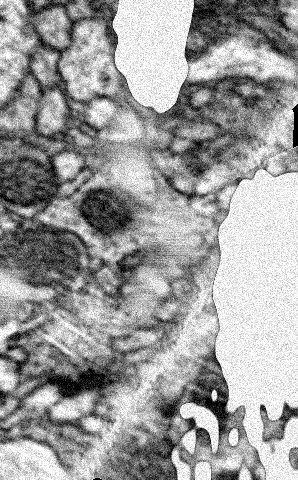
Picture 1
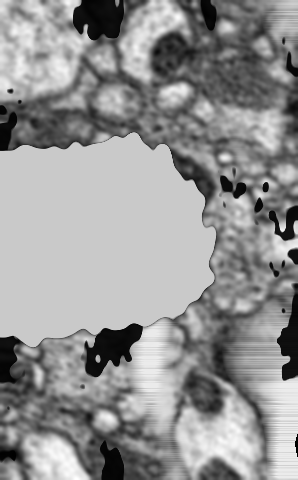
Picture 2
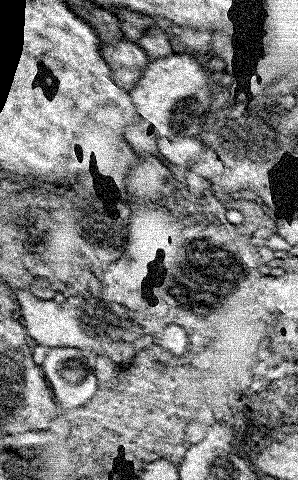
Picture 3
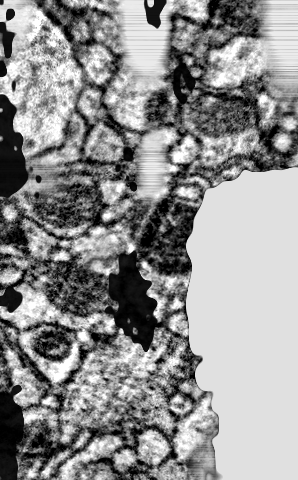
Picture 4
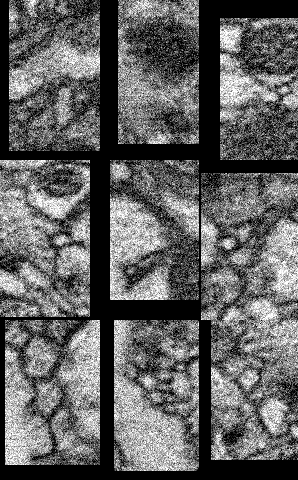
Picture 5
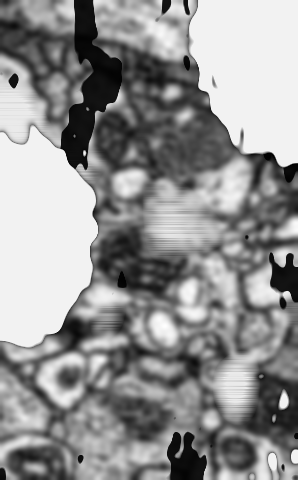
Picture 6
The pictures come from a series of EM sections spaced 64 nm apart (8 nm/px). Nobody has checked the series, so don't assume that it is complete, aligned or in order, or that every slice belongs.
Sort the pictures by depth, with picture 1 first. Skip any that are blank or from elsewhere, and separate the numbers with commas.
1, 5, 4, 3, 2, 6

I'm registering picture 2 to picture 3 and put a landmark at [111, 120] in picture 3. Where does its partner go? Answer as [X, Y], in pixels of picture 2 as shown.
[72, 42]

